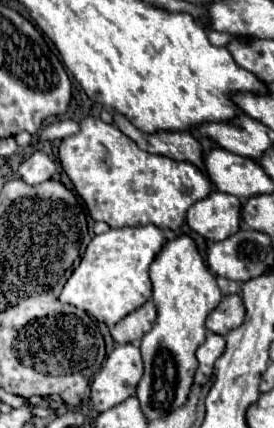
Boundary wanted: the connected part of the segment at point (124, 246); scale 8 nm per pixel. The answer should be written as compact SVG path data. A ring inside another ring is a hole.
M153 224L111 228L109 232L95 236L87 246L81 264L63 286L59 300L85 310L109 328L115 326L121 318L151 300L151 280L147 270L155 254L163 248L163 242L163 232Z

